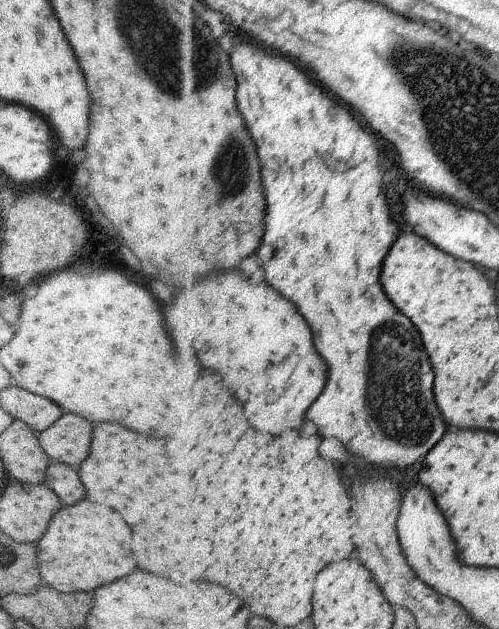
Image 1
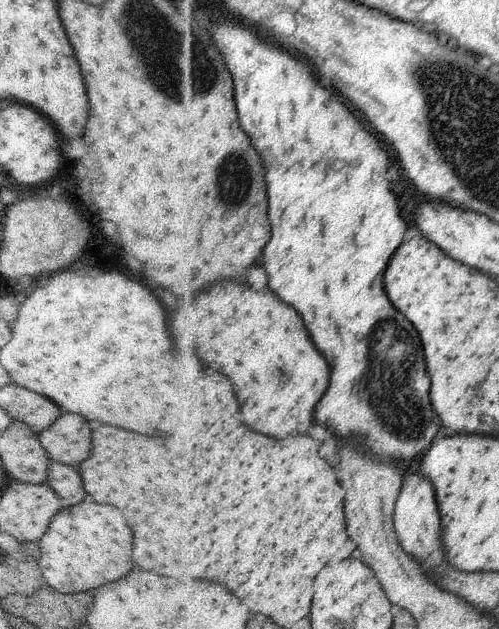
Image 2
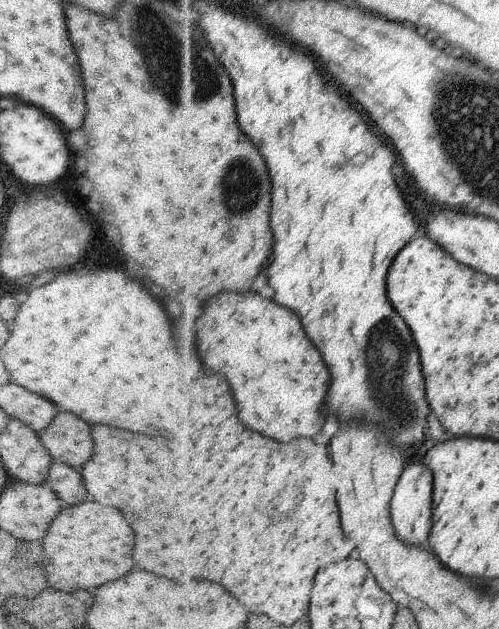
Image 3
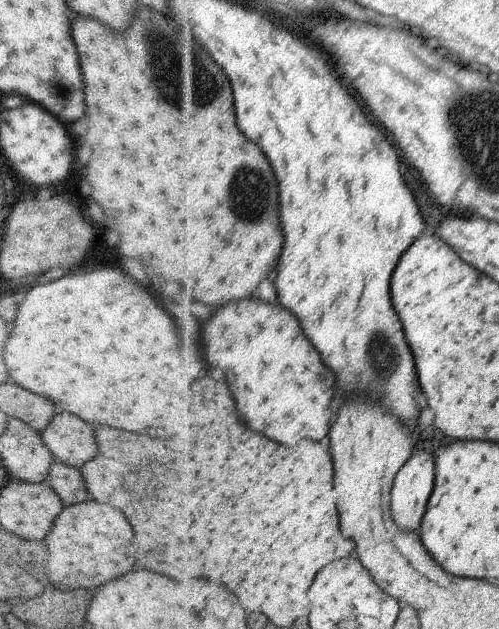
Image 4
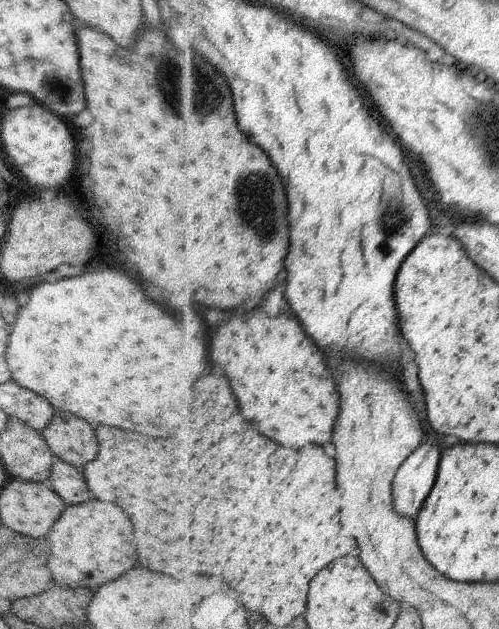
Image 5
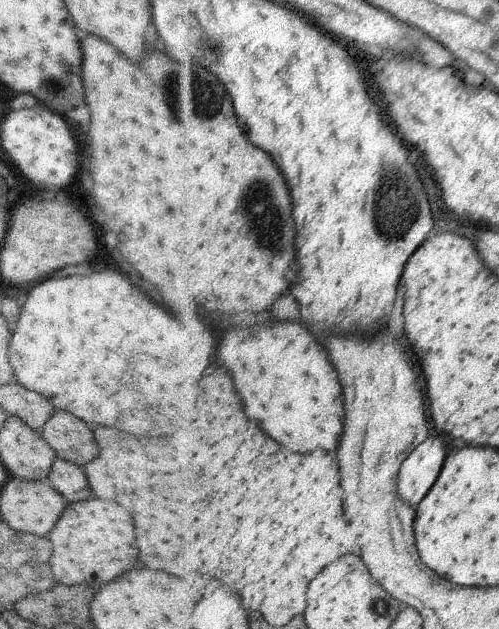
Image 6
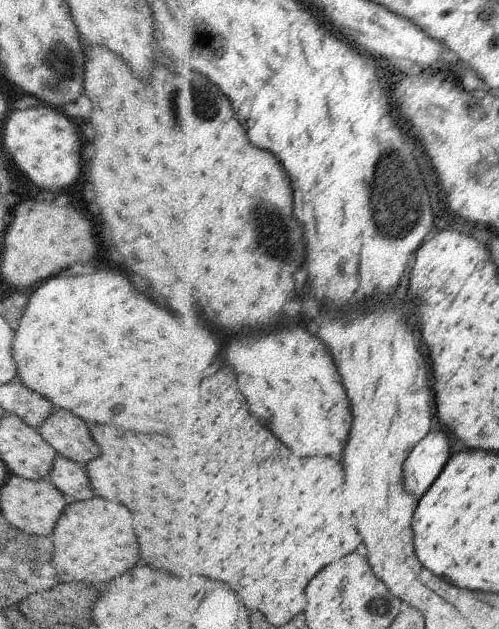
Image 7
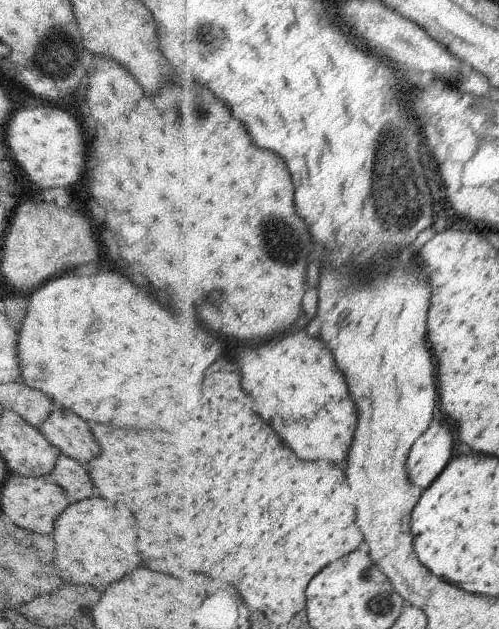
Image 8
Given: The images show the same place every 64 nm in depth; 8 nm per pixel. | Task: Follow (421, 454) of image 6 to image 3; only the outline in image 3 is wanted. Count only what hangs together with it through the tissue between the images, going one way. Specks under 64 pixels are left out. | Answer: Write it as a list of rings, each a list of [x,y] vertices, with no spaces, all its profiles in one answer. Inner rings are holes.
[[[420,462],[412,464],[402,476],[402,484],[398,484],[398,500],[394,500],[394,524],[398,534],[410,546],[426,546],[430,548],[430,530],[432,530],[432,490],[433,480],[430,468]]]

